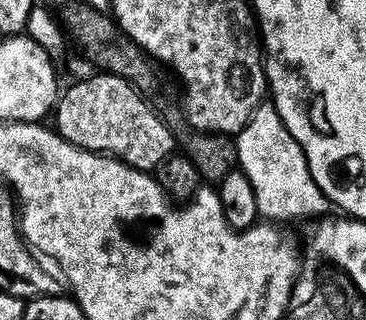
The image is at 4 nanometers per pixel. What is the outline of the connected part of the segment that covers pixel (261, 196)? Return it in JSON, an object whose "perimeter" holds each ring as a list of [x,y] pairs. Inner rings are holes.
{"perimeter":[[[262,103],[258,106],[254,115],[250,115],[250,119],[242,127],[242,131],[235,134],[234,140],[238,168],[246,175],[246,179],[250,179],[250,187],[254,187],[254,200],[258,202],[261,218],[272,223],[284,223],[280,221],[292,221],[295,217],[319,219],[329,212],[330,202],[327,195],[320,190],[318,183],[314,183],[310,175],[310,167],[306,163],[306,155],[302,147],[298,147],[294,135],[286,131],[286,123],[282,123],[275,105]]]}

